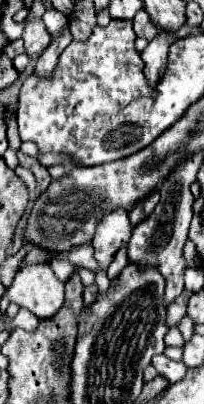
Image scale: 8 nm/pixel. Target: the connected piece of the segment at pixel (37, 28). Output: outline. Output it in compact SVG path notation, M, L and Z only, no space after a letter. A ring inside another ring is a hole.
M33 18L27 22L23 40L25 40L25 50L29 56L41 54L51 44L51 36L49 36L43 20L39 20L39 18Z

